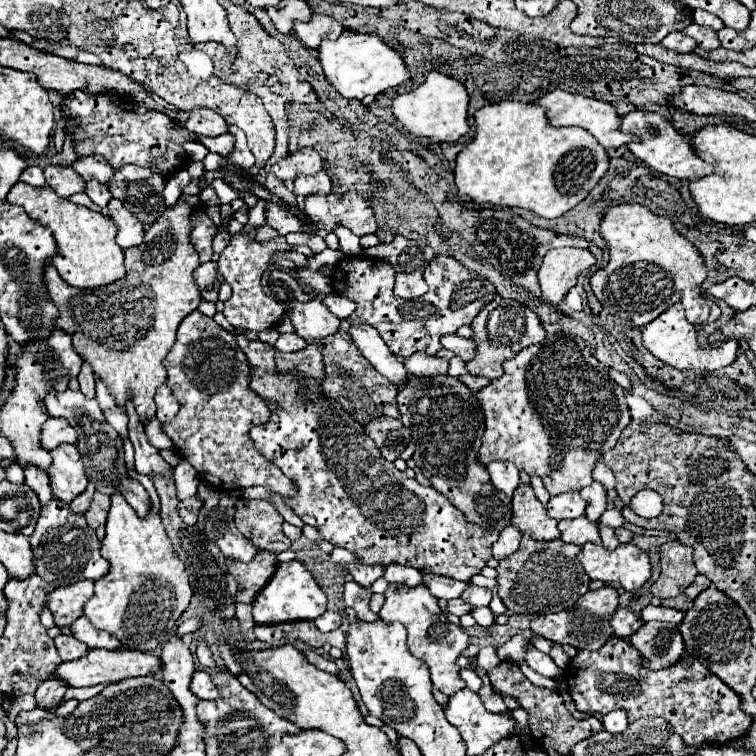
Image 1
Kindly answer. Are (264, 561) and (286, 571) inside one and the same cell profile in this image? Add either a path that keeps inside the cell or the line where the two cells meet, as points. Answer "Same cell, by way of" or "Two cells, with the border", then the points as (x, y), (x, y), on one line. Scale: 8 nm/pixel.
Two cells, with the border (252, 603), (255, 596), (269, 582), (280, 563)

